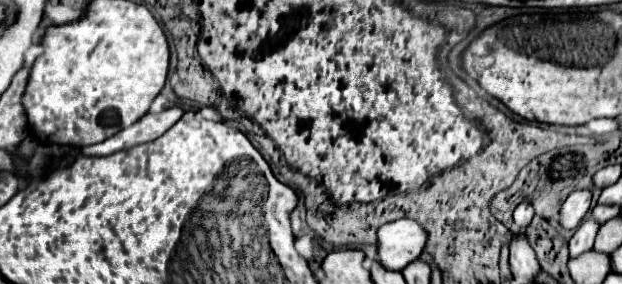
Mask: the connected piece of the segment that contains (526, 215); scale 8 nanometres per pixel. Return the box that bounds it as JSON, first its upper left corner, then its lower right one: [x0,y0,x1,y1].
[514,201,534,229]

